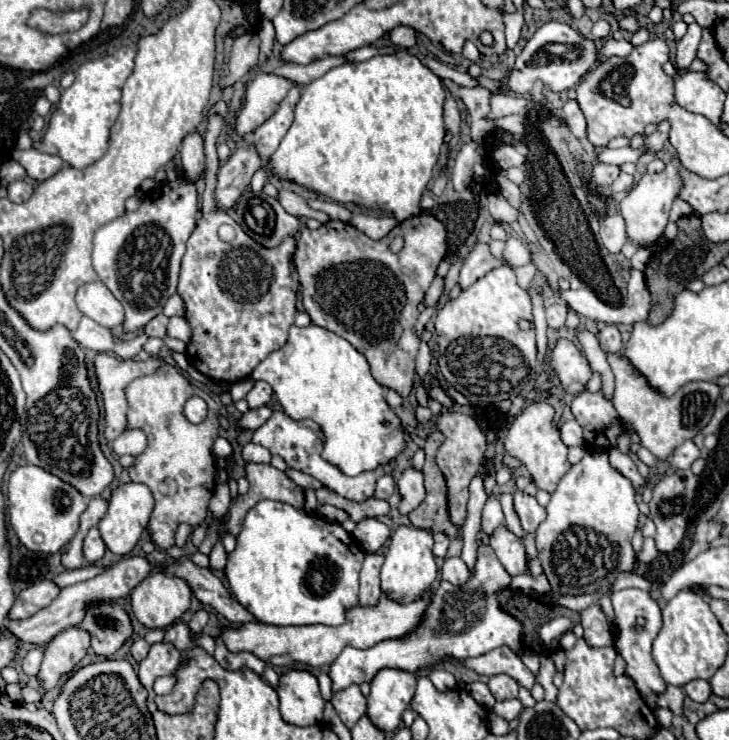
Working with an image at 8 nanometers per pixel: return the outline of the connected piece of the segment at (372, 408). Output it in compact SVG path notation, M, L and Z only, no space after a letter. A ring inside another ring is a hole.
M291 326L285 346L279 348L277 352L271 352L271 356L267 356L255 368L251 378L265 380L271 384L287 416L291 416L293 420L311 418L321 426L325 434L325 448L321 456L327 462L339 466L341 472L347 476L357 476L359 472L377 468L379 464L397 458L397 454L403 450L401 420L393 414L393 410L385 402L383 386L379 386L371 376L365 356L359 354L347 340L339 338L337 334L321 326L307 326L307 328Z

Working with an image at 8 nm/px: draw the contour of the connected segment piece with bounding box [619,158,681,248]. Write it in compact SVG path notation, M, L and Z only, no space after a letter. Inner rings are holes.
M673 158L663 172L643 174L641 180L637 182L637 186L633 190L629 190L627 196L619 202L619 210L621 210L621 214L625 218L625 224L627 224L627 238L635 246L647 248L647 246L651 246L651 244L655 244L655 242L661 240L663 230L665 230L665 226L669 222L671 204L673 204L675 196L681 190L679 166L681 166L681 162L677 158Z

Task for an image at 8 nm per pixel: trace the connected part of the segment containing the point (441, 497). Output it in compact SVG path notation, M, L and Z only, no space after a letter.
M433 432L427 436L427 442L423 446L425 450L425 466L423 466L423 478L425 478L425 490L427 496L409 514L409 522L415 528L421 530L431 530L431 532L443 532L449 538L455 538L461 534L461 526L455 526L447 516L445 516L445 482L443 474L435 464L435 454L439 446L443 444L443 434Z

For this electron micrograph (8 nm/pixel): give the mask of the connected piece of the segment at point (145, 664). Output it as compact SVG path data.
M159 642L159 644L151 646L147 658L141 660L141 664L139 664L139 680L147 688L149 700L155 698L155 692L153 692L155 678L173 674L177 670L179 662L181 662L181 652L175 650L171 644Z

